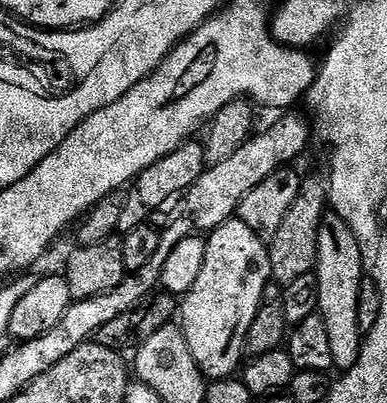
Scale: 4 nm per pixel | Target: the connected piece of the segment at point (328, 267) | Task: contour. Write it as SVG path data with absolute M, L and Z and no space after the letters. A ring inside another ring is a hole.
M325 214L319 229L319 251L317 253L316 278L318 279L317 312L329 332L330 352L334 354L334 366L343 371L358 363L358 355L362 344L362 334L358 327L358 295L364 280L363 246L357 241L352 228L340 216Z

